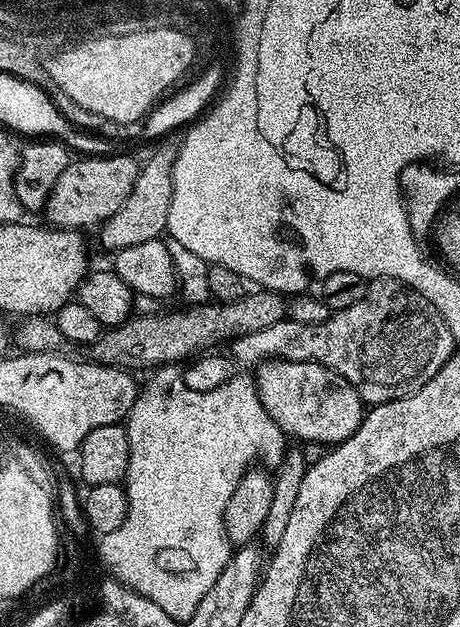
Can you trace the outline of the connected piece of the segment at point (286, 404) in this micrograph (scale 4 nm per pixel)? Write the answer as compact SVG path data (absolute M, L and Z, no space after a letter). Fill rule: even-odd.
M265 360L255 369L254 379L262 406L266 406L270 418L274 418L285 437L335 446L350 438L364 421L366 405L358 390L342 374L318 362Z

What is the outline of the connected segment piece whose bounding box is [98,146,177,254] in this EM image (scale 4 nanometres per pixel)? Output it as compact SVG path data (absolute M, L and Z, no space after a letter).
M160 147L148 161L143 161L138 178L126 202L114 210L109 220L99 225L100 244L109 248L112 254L120 252L126 246L136 246L141 242L159 239L167 229L170 198L173 197L173 163L176 160L175 147Z

